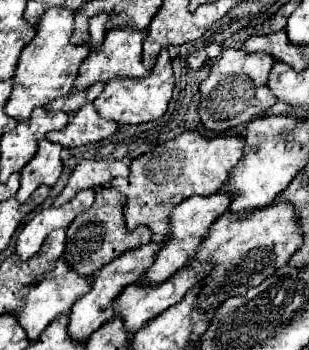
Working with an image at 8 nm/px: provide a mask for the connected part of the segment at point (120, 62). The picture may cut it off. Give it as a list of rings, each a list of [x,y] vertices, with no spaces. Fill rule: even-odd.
[[[131,26],[109,30],[103,48],[99,48],[99,52],[93,52],[81,64],[73,92],[77,92],[79,88],[89,88],[95,82],[107,82],[107,80],[117,78],[117,76],[129,76],[129,78],[147,76],[151,70],[145,68],[145,64],[143,64],[143,42],[145,42],[145,38],[147,38],[147,30],[137,30]]]

